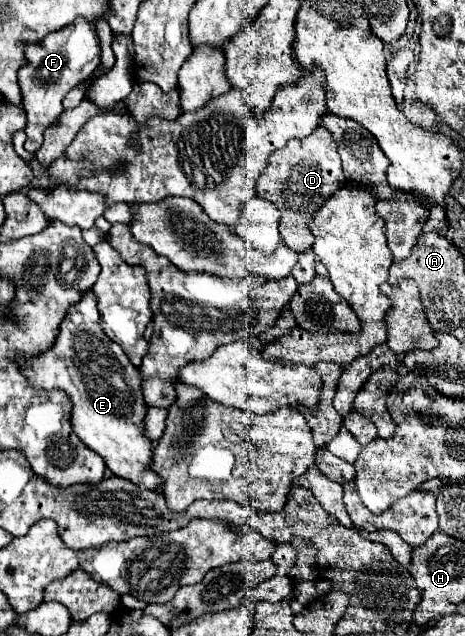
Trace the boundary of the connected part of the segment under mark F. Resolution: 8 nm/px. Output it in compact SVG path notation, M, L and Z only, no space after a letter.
M77 17L73 25L67 25L61 31L49 33L41 43L27 45L27 65L19 69L19 87L23 95L23 109L27 113L27 125L25 125L25 149L29 153L35 153L43 143L43 131L49 123L53 123L59 113L63 111L63 97L83 83L95 67L101 63L99 59L99 37L95 31L93 21L85 21L83 17Z

